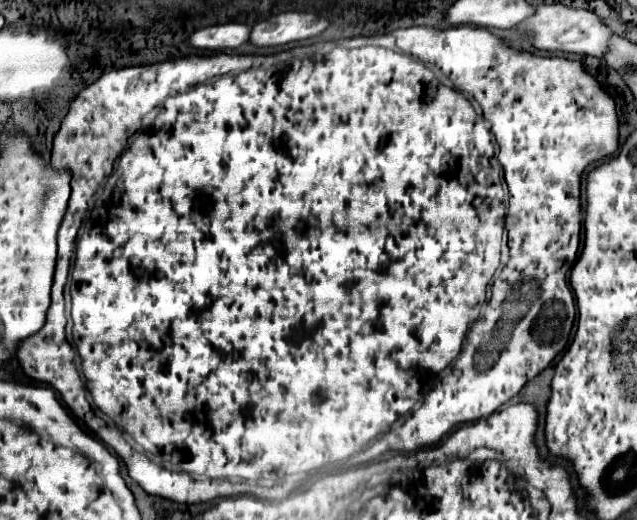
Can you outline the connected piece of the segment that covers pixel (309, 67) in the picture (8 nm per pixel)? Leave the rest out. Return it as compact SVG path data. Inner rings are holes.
M424 26L424 28L406 28L406 30L398 30L398 36L402 36L402 46L400 46L400 52L392 52L392 50L386 50L386 48L378 48L378 46L370 46L370 48L352 48L352 50L350 50L350 48L344 48L344 46L336 46L336 48L334 48L334 42L332 42L332 44L316 44L316 46L308 46L308 48L306 48L306 50L310 50L310 48L312 48L312 50L314 50L314 51L309 51L309 56L304 56L304 54L300 54L300 52L298 52L298 50L290 50L290 52L280 52L280 54L272 54L272 56L254 56L254 60L250 60L250 58L246 58L246 56L244 56L244 54L216 54L216 56L194 56L194 54L192 54L192 56L182 56L182 58L176 58L176 60L166 60L166 62L158 62L158 64L146 64L146 66L130 66L130 68L120 68L120 70L112 70L112 72L108 72L108 74L104 74L104 76L102 76L102 78L98 78L98 80L96 80L96 82L94 82L94 84L90 84L90 86L88 86L88 88L84 88L84 90L82 90L82 92L80 92L80 94L78 94L78 96L76 96L76 100L74 100L74 102L72 102L72 104L70 104L70 110L68 110L68 114L66 114L66 116L64 116L64 120L62 120L62 124L60 124L60 130L58 130L58 132L56 132L56 136L54 136L54 148L52 148L52 158L50 158L50 164L52 164L52 168L58 168L58 170L62 170L62 168L66 168L66 170L70 170L70 172L72 172L72 180L70 180L70 186L72 186L72 196L70 196L70 202L68 202L68 210L66 210L66 214L64 214L64 218L62 218L62 224L60 224L60 230L58 230L58 260L56 260L56 270L54 270L54 284L52 284L52 302L50 302L50 308L48 308L48 312L46 312L46 324L44 324L44 328L40 328L40 330L38 330L38 332L36 332L36 334L32 334L32 336L28 336L28 338L24 338L24 340L20 340L20 342L18 342L18 344L16 344L16 356L18 356L18 362L20 362L20 366L22 366L22 370L24 370L24 372L26 372L26 374L28 374L28 376L30 376L30 378L34 378L34 380L40 380L40 382L48 382L48 384L50 384L50 386L52 386L52 388L56 388L56 390L58 390L58 392L60 392L60 394L62 394L62 400L64 400L64 402L66 402L66 406L68 406L68 408L70 408L70 410L72 410L72 414L74 414L74 416L76 416L76 418L80 418L80 420L84 420L84 424L86 424L86 426L88 426L88 428L90 428L90 430L92 430L92 432L94 432L94 434L96 434L96 436L98 436L98 438L100 438L100 440L102 440L102 442L106 442L106 444L108 444L108 446L110 446L110 448L114 448L114 450L116 450L116 454L118 454L118 456L120 456L120 458L122 458L122 460L124 460L124 464L126 464L126 470L128 470L128 476L130 476L130 478L132 478L132 480L134 480L134 482L136 482L136 484L138 484L138 486L140 486L140 488L142 488L142 490L144 490L144 492L148 492L148 494L152 494L152 496L162 496L162 498L168 498L168 500L174 500L174 502L182 502L182 504L200 504L200 502L212 502L212 500L216 500L216 498L228 498L228 496L236 496L236 494L246 494L246 480L252 480L252 482L250 482L250 492L252 492L252 494L256 494L256 496L260 496L260 498L264 498L264 500L274 500L274 498L272 498L272 496L274 496L274 488L276 488L276 486L278 486L278 484L280 484L280 478L278 478L278 476L282 476L282 474L296 474L296 472L314 472L314 470L320 470L320 468L324 468L324 466L326 466L326 464L332 464L332 462L340 462L340 460L346 460L346 458L350 458L350 456L352 456L352 454L358 454L358 452L362 452L362 450L364 450L364 448L366 448L366 446L368 446L368 436L370 436L370 442L372 442L372 451L373 451L373 460L374 460L374 458L375 458L375 459L376 459L376 460L377 460L377 459L380 459L380 457L381 457L381 452L383 452L383 453L386 453L386 452L388 452L388 451L389 451L389 449L390 449L390 450L392 450L392 451L396 451L396 452L404 452L404 453L411 453L411 452L414 452L414 450L418 450L418 449L420 449L420 448L422 448L422 447L426 447L426 446L431 446L431 445L435 445L435 444L436 444L436 442L441 442L441 441L442 441L442 440L443 440L443 438L445 438L445 437L446 437L446 436L447 436L447 435L448 435L448 434L449 434L449 433L450 433L450 430L452 430L452 428L456 428L456 426L458 426L458 424L464 424L464 422L476 422L476 420L480 420L480 418L488 418L488 416L490 416L490 414L492 414L492 412L494 412L494 410L498 410L498 408L500 408L500 406L502 406L502 404L506 404L506 402L508 402L508 401L509 401L509 400L510 400L510 399L512 399L512 398L514 398L514 396L516 396L516 394L518 394L518 392L520 392L520 390L522 390L522 388L523 388L523 386L524 386L524 385L525 385L525 384L526 384L526 383L527 383L527 382L528 382L528 381L529 381L529 380L532 380L532 378L534 378L534 376L538 376L538 374L540 374L540 372L542 372L542 370L544 370L544 368L546 368L546 366L548 366L548 364L550 364L550 362L552 362L552 360L554 360L554 358L556 358L556 354L558 354L558 352L562 352L562 350L564 350L564 346L566 346L566 344L568 344L568 338L570 338L570 330L572 330L572 326L574 326L574 316L576 316L576 306L574 306L574 294L572 294L572 290L570 290L570 284L568 284L568 272L570 272L570 270L572 270L572 266L574 266L574 260L576 260L576 252L578 252L578 246L580 246L580 244L574 244L574 240L580 240L580 228L582 228L582 220L580 220L580 176L582 176L582 172L584 172L584 168L586 168L586 166L588 166L588 164L592 164L592 162L596 162L596 160L602 160L602 158L606 158L606 156L614 156L614 154L616 154L616 152L618 152L618 126L620 126L620 122L618 122L618 114L616 114L616 104L614 104L614 100L612 100L612 96L610 96L610 94L608 94L608 92L606 92L606 90L604 90L604 88L602 88L602 86L600 86L600 82L598 82L598 80L596 80L596 78L594 78L594 76L590 76L590 74L588 74L588 72L586 72L586 70L584 70L584 66L582 66L582 64L580 64L580 62L576 62L576 60L566 60L566 58L558 58L558 56L538 56L538 54L532 54L532 52L526 52L526 50L518 50L518 48L510 48L510 46L508 46L508 44L504 44L504 42L502 42L502 40L500 40L500 38L498 38L498 36L494 36L494 34L492 34L492 32L488 32L488 30L484 30L484 28L472 28L472 26L454 26L454 28L448 28L448 30L436 30L436 28L428 28L428 26ZM432 66L436 66L436 68L438 68L438 70L442 70L442 72L444 72L444 78L448 78L448 80L450 80L450 84L452 84L452 86L446 86L446 84L444 84L444 82L442 82L442 80L440 80L440 78L438 78L438 76L436 76L436 74L434 74L434 70L432 70ZM146 116L150 116L150 122L146 122L146 120L144 120L144 118L146 118ZM118 160L126 160L126 168L122 168L122 172L118 172ZM501 175L502 175L502 176L503 176L503 179L504 179L504 181L505 181L505 180L506 180L506 181L505 181L505 183L506 183L506 185L507 185L507 184L508 184L508 186L507 186L507 189L508 189L508 193L509 193L509 190L510 190L510 194L509 194L509 199L510 199L510 202L509 202L509 200L508 200L508 204L507 204L507 205L506 205L506 204L505 204L505 200L504 200L504 197L505 197L505 191L504 191L504 196L502 196L502 187L503 187L503 184L504 184L504 182L502 182L502 179L501 179ZM110 176L114 176L114 180L118 180L118 188L114 188L114 192L106 192L106 212L98 212L98 204L94 204L94 210L92 210L92 212L94 212L94 218L92 218L92 224L90 224L90 228L88 228L88 230L86 230L86 234L84 234L84 236L80 236L80 238L78 238L78 242L76 242L76 258L74 258L74 272L72 272L72 284L70 284L70 292L72 292L72 322L74 322L74 328L72 328L72 338L74 338L74 344L76 344L76 348L78 348L78 354L80 354L80 358L82 358L82 372L84 372L84 378L86 378L86 388L88 388L88 390L90 390L90 394L92 394L92 400L94 400L94 404L96 404L96 406L98 406L98 408L100 408L100 410L102 410L102 412L104 412L104 414L106 414L106 416L108 416L108 418L112 418L112 420L114 420L114 424L116 424L116 428L118 428L118 430L114 430L114 428L112 428L112 426L110 426L110 424L106 424L106 422L104 422L104 420L100 420L100 418L98 418L98 416L96 416L96 414L94 414L94 412L92 412L92 408L90 408L90 404L88 404L88 400L86 400L86 390L84 390L84 380L82 380L82 378L80 378L80 374L78 374L78 370L76 370L76 366L74 366L74 348L72 348L72 346L70 346L70 344L68 344L68 340L66 340L66 320L64 320L64 296L62 296L62 290L64 290L64 282L66 282L66 274L68 274L68 270L70 270L70 258L72 258L72 254L74 254L74 236L76 236L76 232L78 232L78 226L80 226L80 224L82 224L82 218L84 218L84 214L86 214L86 210L88 210L88 200L90 200L90 198L92 198L92 196L94 196L94 192L96 192L96 190L98 190L98 186L100 186L100 184L102 184L102 182L104 182L104 180L106 180L106 182L104 182L104 184L110 184ZM505 249L506 249L506 250L507 250L507 249L508 249L508 250L510 250L510 258L508 258L508 262L506 262L506 263L502 263L502 262L501 262L501 254L502 254L502 251L503 251L503 250L505 250ZM530 278L540 278L540 280L538 280L538 284L542 284L542 292L540 292L540 294L538 294L538 290L532 290L532 286L530 286ZM528 294L534 294L534 296L532 296L532 298L534 298L534 300L536 300L536 298L538 298L538 306L534 306L534 308L532 308L532 310L530 310L530 312L528 312L528 314L526 314L526 316L524 316L524 318L522 318L522 310L524 310L524 306L528 306L528 304L530 304L530 300L528 300L528 298L530 298L530 296L528 296ZM508 338L512 338L512 352L516 352L516 360L510 360L510 362L508 362L508 358L506 358L506 364L496 364L496 362L500 362L500 356L506 356L506 340L508 340ZM440 372L444 372L444 378L442 378L442 380L440 380L440 382L436 382L436 380L434 380L434 378L438 378L438 376L440 376ZM424 380L434 380L434 384L430 384L430 386L432 386L432 388L430 388L430 390L428 390L428 392L426 392L426 396L424 396L424 392L422 392L422 384L424 384ZM384 424L386 424L386 430L388 430L388 428L390 428L390 426L392 426L392 424L396 424L396 426L398 426L398 428L400 428L400 438L394 438L394 440L383 440L383 435L380 435L380 434L382 434L382 432L384 432ZM124 434L128 434L128 436L130 436L130 438L132 438L132 440L134 440L134 442L136 442L136 444L138 444L138 446L140 446L140 448L142 448L142 450L144 450L144 452L150 452L150 454L156 454L156 456L160 456L160 458L162 458L162 460L164 460L164 462L168 462L168 460L172 460L172 458L174 458L174 456L178 456L178 458L180 458L180 460L178 460L178 468L180 468L180 472L172 472L172 470L164 470L164 466L162 466L162 464L158 464L158 462L152 462L152 460L148 460L148 458L146 458L146 456L144 456L144 454L138 454L138 452L136 452L136 450L134 450L134 448L132 448L132 444L130 444L130 442L128 442L128 440L126 440L126 438L124 438Z

